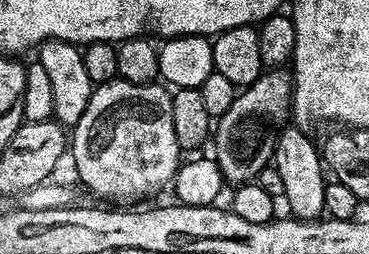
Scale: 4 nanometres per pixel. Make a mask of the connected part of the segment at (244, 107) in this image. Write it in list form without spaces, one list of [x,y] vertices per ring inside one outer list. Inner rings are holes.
[[[284,70],[265,71],[253,84],[245,87],[237,95],[234,106],[230,106],[230,110],[226,110],[214,124],[214,159],[220,167],[221,177],[235,186],[255,181],[260,171],[273,163],[277,139],[289,127],[292,112],[294,84]]]

